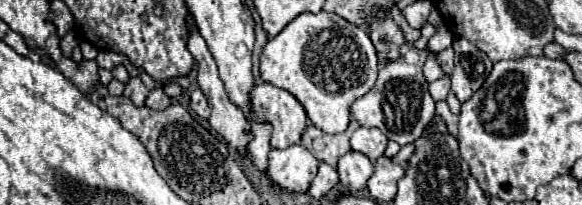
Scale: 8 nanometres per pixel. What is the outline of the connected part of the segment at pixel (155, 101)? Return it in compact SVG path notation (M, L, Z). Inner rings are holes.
M153 89L153 91L149 93L149 97L147 97L145 105L147 105L147 107L151 107L151 109L161 111L161 109L167 109L167 107L171 105L171 99L165 95L165 91L163 91L163 89Z

